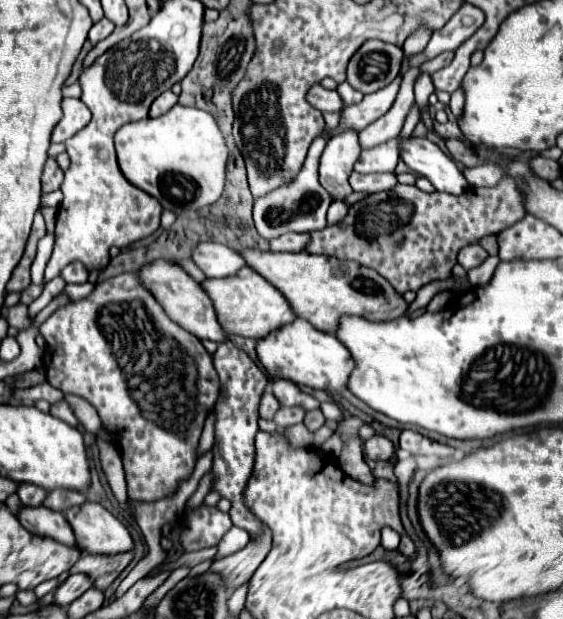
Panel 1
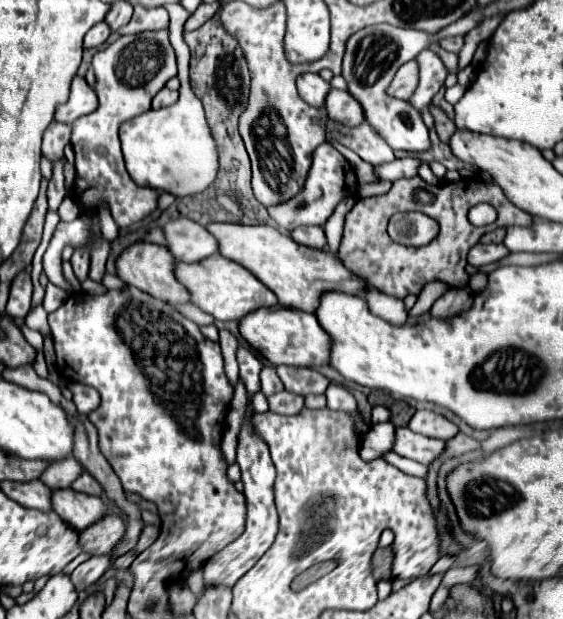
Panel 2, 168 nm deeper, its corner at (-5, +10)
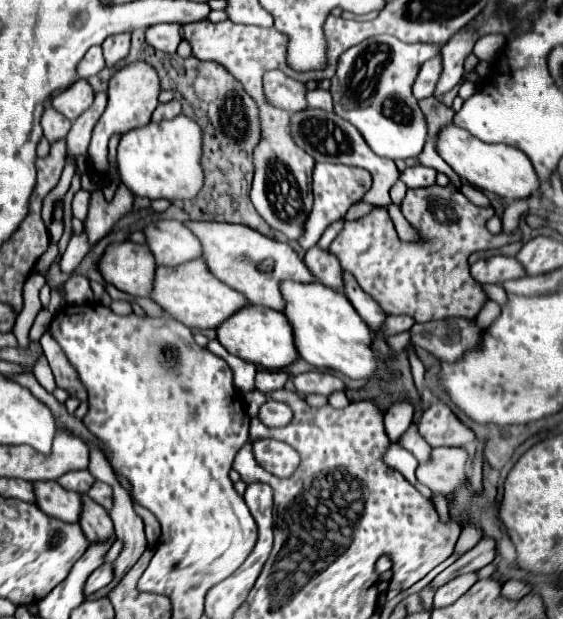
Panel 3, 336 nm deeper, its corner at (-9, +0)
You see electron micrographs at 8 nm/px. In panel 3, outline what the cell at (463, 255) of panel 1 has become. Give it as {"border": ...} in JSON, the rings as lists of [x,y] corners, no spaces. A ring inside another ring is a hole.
{"border":[[[491,256],[487,260],[479,260],[471,266],[471,276],[479,284],[503,284],[513,278],[525,276],[523,266],[515,258],[507,256]]]}

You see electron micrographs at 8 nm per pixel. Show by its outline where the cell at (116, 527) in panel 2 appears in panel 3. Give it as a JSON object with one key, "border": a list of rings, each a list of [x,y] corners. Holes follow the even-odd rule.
{"border":[[[83,496],[83,520],[79,524],[91,544],[115,540],[115,528],[109,512],[97,502],[93,502],[89,496]]]}

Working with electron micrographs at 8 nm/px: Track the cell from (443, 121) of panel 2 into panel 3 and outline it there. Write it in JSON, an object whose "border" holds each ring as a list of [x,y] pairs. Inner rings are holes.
{"border":[[[425,98],[425,100],[419,100],[419,106],[427,118],[427,124],[429,124],[429,138],[437,138],[441,128],[445,128],[447,124],[451,124],[453,120],[453,110],[447,108],[445,104],[441,104],[437,98]]]}

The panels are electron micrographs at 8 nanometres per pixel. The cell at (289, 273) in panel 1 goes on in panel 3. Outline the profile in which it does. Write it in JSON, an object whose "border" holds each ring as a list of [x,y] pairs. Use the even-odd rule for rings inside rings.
{"border":[[[187,222],[187,228],[193,230],[195,236],[203,242],[203,260],[207,262],[209,270],[217,278],[221,278],[221,282],[227,282],[243,294],[247,294],[251,304],[281,312],[287,306],[281,294],[281,282],[317,282],[317,278],[311,274],[311,270],[289,244],[267,238],[249,226],[219,222]]]}

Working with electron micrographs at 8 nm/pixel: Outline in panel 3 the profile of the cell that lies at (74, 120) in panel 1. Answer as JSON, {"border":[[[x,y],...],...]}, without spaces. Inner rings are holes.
{"border":[[[77,80],[69,90],[51,100],[51,106],[71,122],[77,120],[93,104],[93,88],[87,80]]]}

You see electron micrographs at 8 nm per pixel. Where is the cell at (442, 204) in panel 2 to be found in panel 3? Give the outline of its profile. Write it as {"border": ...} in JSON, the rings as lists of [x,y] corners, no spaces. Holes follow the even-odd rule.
{"border":[[[433,184],[429,188],[407,190],[407,194],[401,202],[401,212],[423,234],[425,240],[421,244],[403,244],[397,238],[397,232],[395,232],[395,226],[393,226],[393,220],[387,212],[387,208],[373,208],[367,216],[353,220],[353,222],[345,222],[343,232],[333,240],[329,250],[335,252],[335,256],[341,262],[341,268],[351,272],[357,278],[359,286],[367,294],[371,294],[381,304],[381,308],[391,316],[409,314],[417,322],[429,322],[429,320],[449,318],[449,316],[475,318],[479,314],[483,302],[487,300],[487,296],[485,296],[483,288],[471,278],[467,260],[477,250],[501,248],[513,240],[511,234],[507,234],[507,232],[501,232],[499,236],[493,236],[487,232],[485,222],[493,216],[493,208],[475,206],[453,186],[441,188],[441,186]]]}

